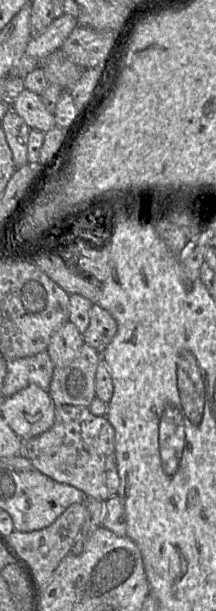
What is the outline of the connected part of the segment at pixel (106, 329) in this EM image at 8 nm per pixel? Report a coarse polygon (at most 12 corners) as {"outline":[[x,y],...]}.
{"outline":[[99,304],[90,309],[84,344],[102,354],[117,323]]}

